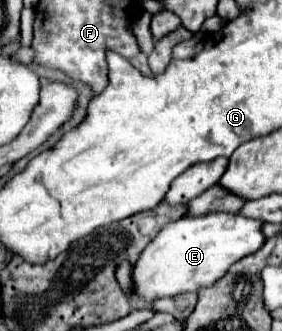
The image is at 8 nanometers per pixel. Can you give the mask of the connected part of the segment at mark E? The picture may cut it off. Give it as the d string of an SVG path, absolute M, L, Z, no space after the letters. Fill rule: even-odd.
M206 213L186 215L170 221L142 251L134 265L136 297L152 303L156 297L172 297L186 291L198 291L204 285L218 281L232 263L256 253L266 237L262 235L262 221L240 213Z

